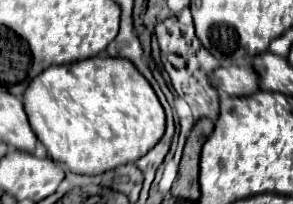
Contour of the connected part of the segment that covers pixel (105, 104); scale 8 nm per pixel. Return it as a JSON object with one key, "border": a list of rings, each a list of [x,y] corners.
{"border":[[[108,54],[44,70],[40,76],[36,76],[36,80],[32,80],[22,98],[32,130],[48,148],[50,158],[66,164],[68,170],[76,174],[94,176],[128,162],[136,162],[160,142],[166,130],[164,108],[150,82],[130,60],[114,58]]]}

